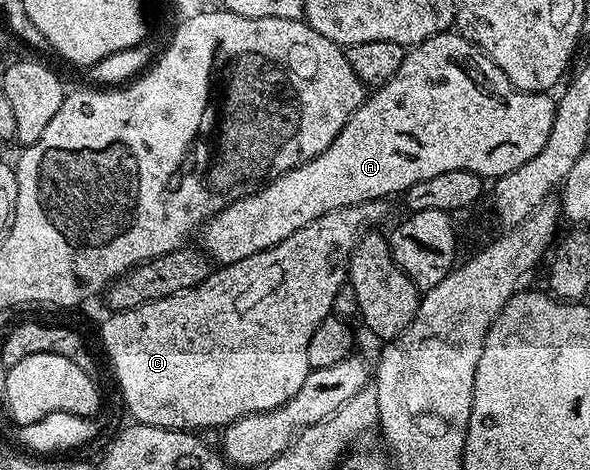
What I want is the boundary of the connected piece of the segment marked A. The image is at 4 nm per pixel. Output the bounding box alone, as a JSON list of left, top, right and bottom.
[200,31,555,266]

